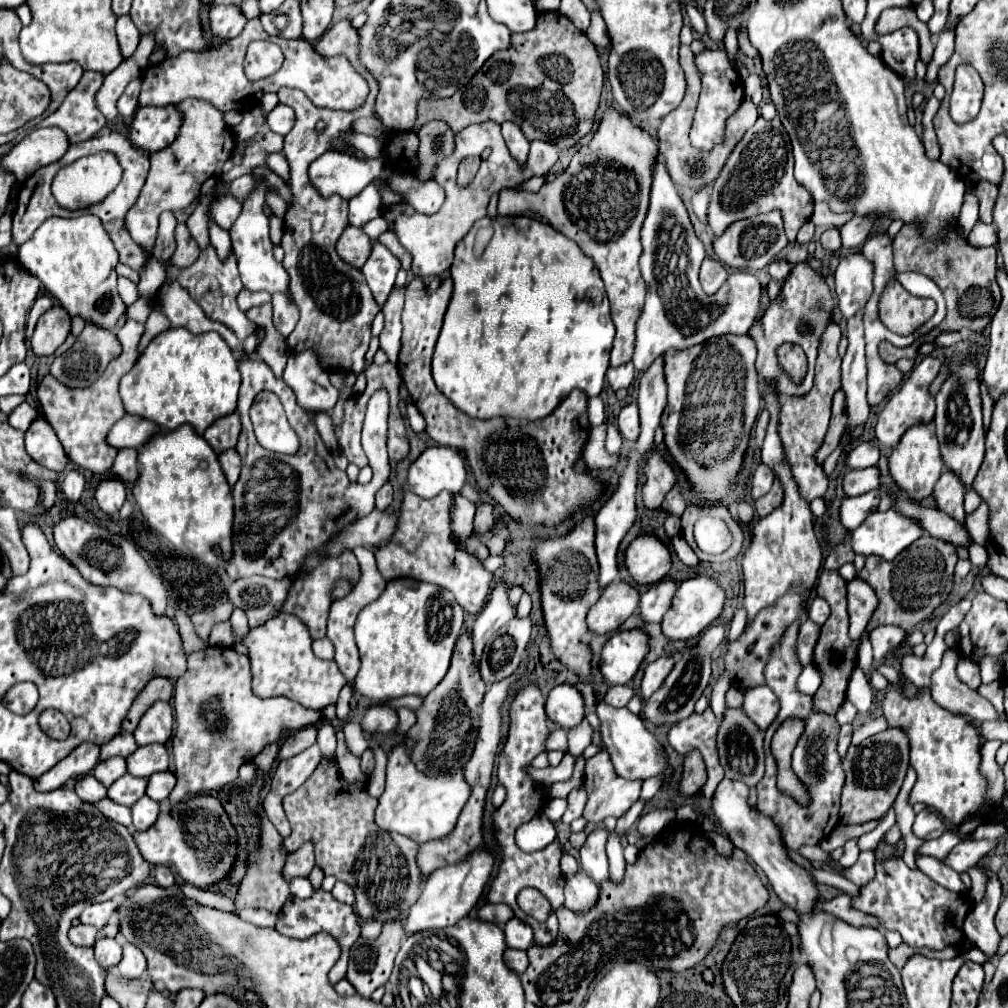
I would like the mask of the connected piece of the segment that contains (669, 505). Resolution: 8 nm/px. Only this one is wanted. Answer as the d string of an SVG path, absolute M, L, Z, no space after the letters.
M672 488L672 490L666 494L666 500L664 500L662 508L666 508L666 510L672 512L672 514L678 514L678 516L686 510L686 500L684 500L684 496L678 492L678 488Z

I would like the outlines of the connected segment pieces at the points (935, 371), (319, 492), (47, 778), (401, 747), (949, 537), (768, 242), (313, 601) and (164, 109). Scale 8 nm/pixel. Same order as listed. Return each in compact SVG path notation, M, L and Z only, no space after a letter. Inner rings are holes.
M926 356L922 358L914 370L906 376L906 380L902 382L900 390L896 394L892 394L892 398L886 402L884 410L880 412L878 416L878 424L876 424L876 436L878 436L878 442L886 448L894 448L902 434L914 426L914 424L920 424L920 422L928 422L932 420L934 416L934 396L930 394L930 384L936 380L936 376L940 374L942 370L942 360L940 358L934 358L934 356Z
M164 284L160 288L156 300L156 308L166 314L172 326L188 328L194 334L202 332L218 332L226 344L238 354L238 370L242 374L242 386L238 396L238 414L242 420L240 440L236 450L242 456L242 474L232 488L234 502L234 556L226 566L226 572L232 580L246 578L246 574L260 574L266 578L284 578L288 574L296 574L304 556L316 548L320 548L332 534L346 524L370 514L374 510L374 494L376 490L390 480L392 464L386 452L386 428L388 428L388 392L378 390L368 402L366 420L362 428L362 446L370 460L370 468L374 472L368 484L348 484L346 474L338 468L332 468L332 454L326 450L316 426L310 416L298 408L294 392L282 382L276 380L272 370L260 360L252 360L240 350L240 340L228 326L222 322L210 320L204 310L188 296L188 292L180 284ZM262 390L274 392L286 410L290 426L296 430L300 438L300 450L292 456L276 456L274 452L264 450L252 430L252 422L248 416L250 404L254 396Z
M82 742L68 754L68 758L62 758L48 774L34 780L34 788L38 792L56 790L66 784L66 780L84 776L94 770L94 766L100 762L100 748L94 742Z
M398 742L388 752L388 764L386 764L386 788L384 794L378 798L376 806L376 826L388 832L398 832L408 838L412 838L416 844L446 838L458 820L460 810L464 808L464 802L468 802L472 794L472 788L468 788L468 782L464 782L464 770L458 768L448 774L424 774L416 770L416 764L412 758L408 758L408 746L406 742Z
M898 492L896 496L898 496L898 504L894 508L898 512L902 512L904 516L910 516L916 522L920 522L920 526L930 536L950 542L954 546L968 546L968 530L964 526L960 526L956 520L952 520L948 514L944 514L940 510L914 506L904 492Z
M772 210L768 214L758 214L756 218L734 222L732 226L728 226L728 230L724 230L724 234L720 234L720 238L714 238L712 244L714 244L716 256L722 264L726 264L730 268L760 270L760 268L768 266L774 258L780 256L780 252L788 244L788 238L784 234L784 220L782 220L780 210Z
M344 552L340 558L332 558L328 562L322 562L308 576L302 576L302 578L294 580L294 586L290 588L290 594L288 594L286 602L284 602L282 612L290 612L290 614L296 614L298 618L302 618L306 622L306 626L308 626L308 630L310 630L310 634L312 634L314 640L318 640L318 638L322 638L326 634L328 610L330 610L330 606L334 602L334 598L332 598L332 586L338 580L348 580L352 584L356 584L360 580L360 568L358 568L356 556L352 552Z
M174 104L168 106L144 106L138 108L132 128L130 128L130 142L134 148L156 152L164 146L170 146L170 142L180 132L184 118L180 114L180 108Z

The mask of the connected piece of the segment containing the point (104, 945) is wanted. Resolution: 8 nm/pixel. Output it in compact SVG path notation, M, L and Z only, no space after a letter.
M98 938L94 944L94 950L96 950L96 962L102 968L118 966L122 958L122 944L114 938Z

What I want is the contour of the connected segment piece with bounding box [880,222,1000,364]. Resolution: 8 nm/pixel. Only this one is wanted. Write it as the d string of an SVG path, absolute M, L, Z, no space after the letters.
M918 222L904 224L902 230L894 236L894 266L898 272L922 272L928 278L932 278L946 298L948 314L944 322L940 322L940 326L936 326L924 338L916 340L912 346L896 348L890 342L882 342L880 356L888 364L896 364L900 358L916 358L918 346L922 342L932 340L944 330L960 332L966 328L972 332L982 332L992 322L992 314L996 314L996 306L1000 306L1000 286L996 284L996 248L970 246L968 240L960 234L958 226L948 228L948 232L942 238L928 240L920 234Z

